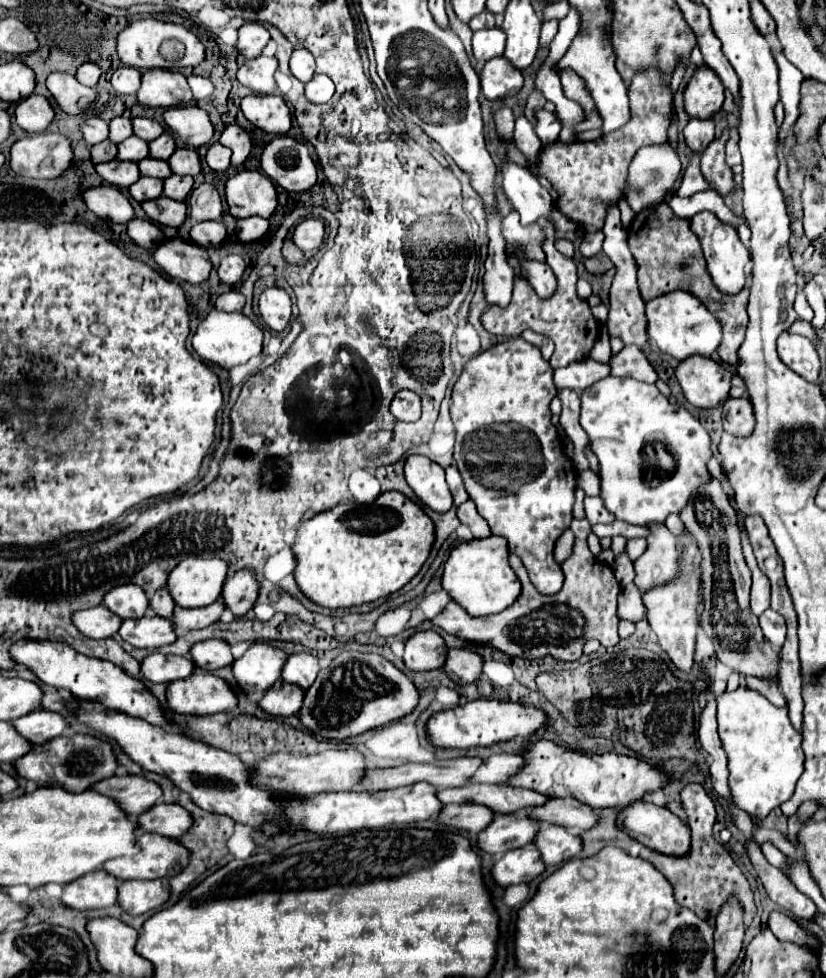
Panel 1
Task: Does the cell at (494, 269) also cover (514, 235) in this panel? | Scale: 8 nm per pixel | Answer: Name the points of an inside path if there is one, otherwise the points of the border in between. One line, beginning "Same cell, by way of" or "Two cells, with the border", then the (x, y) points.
Two cells, with the border (502, 219), (500, 229), (501, 234), (503, 235), (503, 238), (506, 242), (507, 261), (509, 263), (509, 266), (513, 267), (515, 277)

